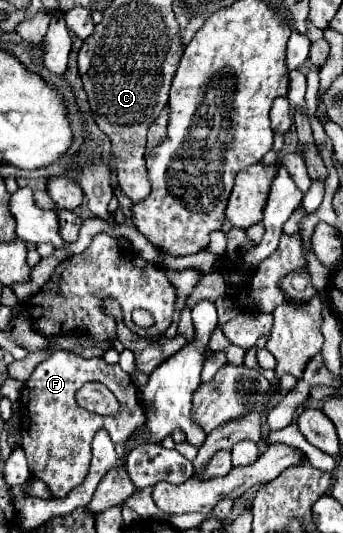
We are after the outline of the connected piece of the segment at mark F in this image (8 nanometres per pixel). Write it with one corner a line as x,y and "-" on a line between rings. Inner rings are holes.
62,349
36,365
30,379
22,387
20,407
22,449
28,457
32,479
44,481
52,497
66,497
86,479
96,431
106,429
112,441
117,443
127,439
146,419
138,399
138,389
132,383
132,377
124,373
120,365
108,365
104,359
82,359
80,355
-
88,381
98,381
116,395
120,403
116,415
96,415
76,403
78,389

